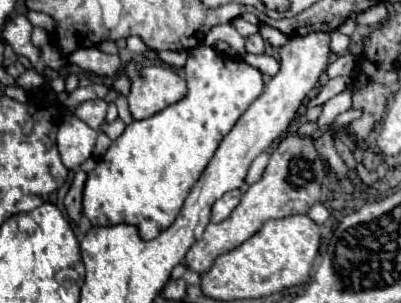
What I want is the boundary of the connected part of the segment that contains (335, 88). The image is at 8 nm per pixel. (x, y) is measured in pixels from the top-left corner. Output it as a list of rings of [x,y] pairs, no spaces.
[[[335,77],[335,79],[329,79],[329,81],[327,81],[327,85],[319,91],[319,95],[317,95],[317,97],[313,97],[313,99],[307,103],[307,107],[323,105],[323,103],[325,103],[325,101],[329,101],[331,97],[335,97],[335,95],[339,95],[343,89],[347,89],[347,83],[351,83],[351,79],[349,79],[349,77]]]

